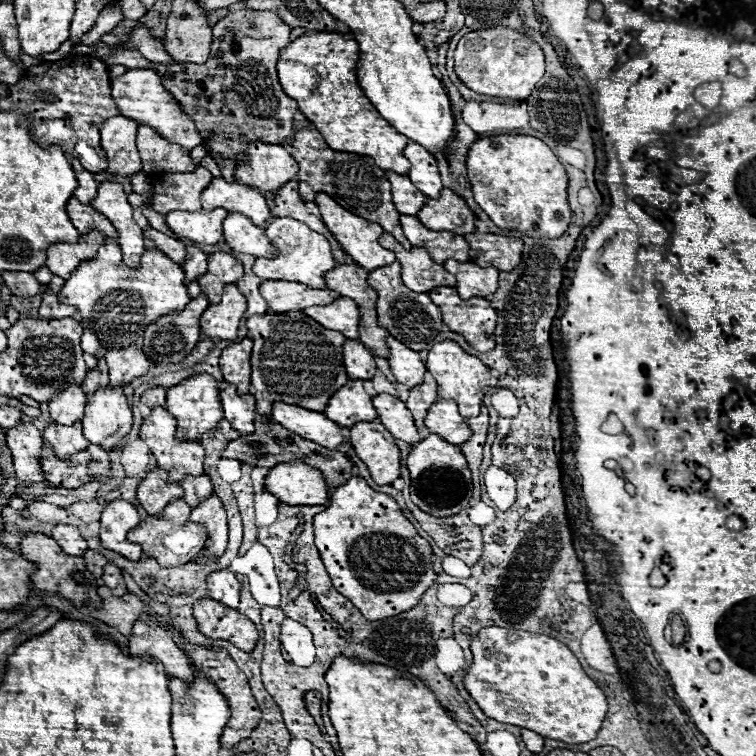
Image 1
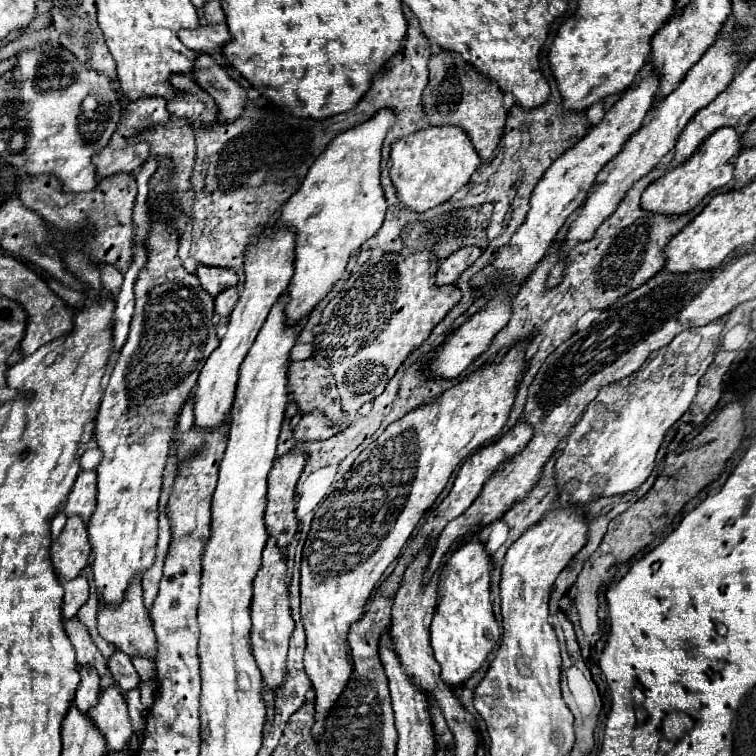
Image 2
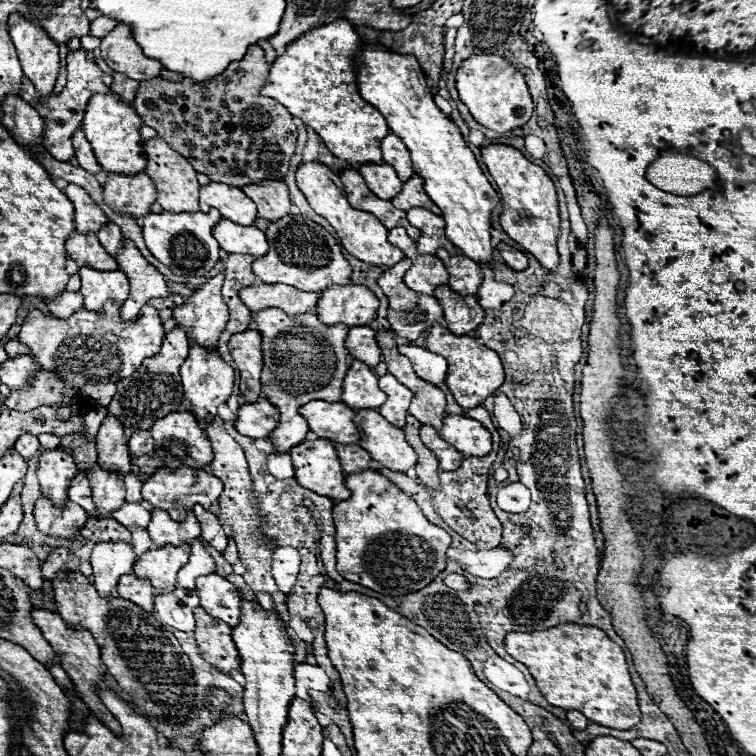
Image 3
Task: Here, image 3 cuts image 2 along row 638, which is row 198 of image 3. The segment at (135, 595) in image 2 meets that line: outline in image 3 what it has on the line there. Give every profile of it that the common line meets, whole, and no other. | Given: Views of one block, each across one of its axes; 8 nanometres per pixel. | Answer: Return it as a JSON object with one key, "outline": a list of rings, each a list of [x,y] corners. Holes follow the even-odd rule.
{"outline":[[[140,172],[132,178],[124,178],[122,174],[108,174],[104,184],[104,200],[106,204],[128,216],[146,216],[150,206],[156,202],[156,184],[148,174]]]}

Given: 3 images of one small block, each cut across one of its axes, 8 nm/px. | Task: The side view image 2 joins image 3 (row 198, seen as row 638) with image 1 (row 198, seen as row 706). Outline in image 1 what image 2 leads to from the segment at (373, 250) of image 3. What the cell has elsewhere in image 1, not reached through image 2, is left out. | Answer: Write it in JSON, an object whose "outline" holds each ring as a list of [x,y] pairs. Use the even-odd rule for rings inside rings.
{"outline":[[[318,192],[318,194],[316,194],[316,204],[318,204],[318,208],[320,208],[322,220],[324,220],[324,224],[328,226],[328,230],[336,236],[336,240],[342,244],[342,248],[352,256],[352,260],[354,260],[358,266],[362,266],[364,270],[372,272],[372,270],[382,268],[382,266],[388,266],[388,264],[392,264],[392,262],[396,260],[390,250],[384,250],[384,248],[378,244],[378,238],[380,238],[380,234],[382,234],[384,230],[382,230],[376,222],[370,222],[370,220],[364,220],[364,218],[360,218],[360,216],[350,214],[348,210],[344,210],[342,206],[338,206],[338,204],[336,204],[328,194],[324,194],[324,192]]]}

